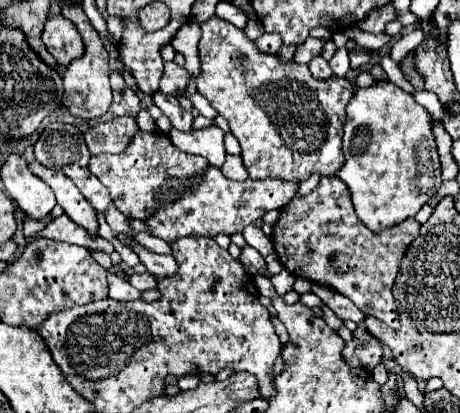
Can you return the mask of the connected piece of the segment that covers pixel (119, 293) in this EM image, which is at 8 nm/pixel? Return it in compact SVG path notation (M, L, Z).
M109 269L107 279L109 279L109 297L111 299L115 299L115 301L137 301L137 299L141 299L141 293L135 287L131 287L129 281L119 279L113 269Z

